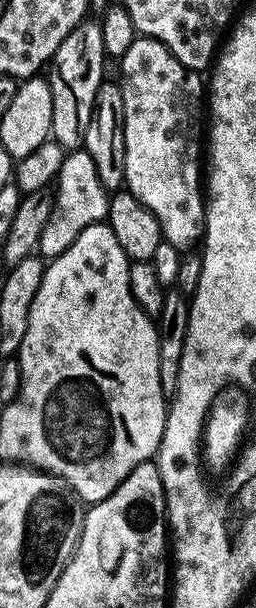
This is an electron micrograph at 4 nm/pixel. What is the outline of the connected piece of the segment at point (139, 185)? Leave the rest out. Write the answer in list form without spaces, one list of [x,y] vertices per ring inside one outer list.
[[[137,38],[133,42],[133,46],[129,46],[129,50],[121,58],[123,64],[123,80],[121,79],[121,87],[124,98],[124,144],[125,158],[123,179],[125,181],[126,191],[132,192],[138,200],[149,210],[153,210],[153,214],[159,220],[159,225],[163,231],[163,239],[167,240],[172,246],[180,250],[186,250],[191,243],[198,241],[203,235],[203,221],[205,219],[205,196],[201,191],[201,172],[199,176],[199,107],[205,104],[205,84],[201,79],[200,73],[192,72],[190,68],[180,62],[176,56],[164,46],[160,40],[152,40],[150,38]]]

